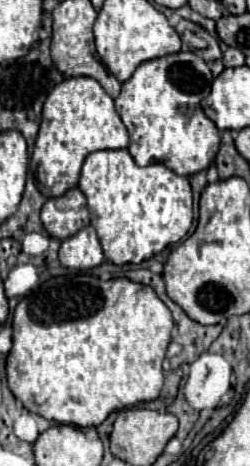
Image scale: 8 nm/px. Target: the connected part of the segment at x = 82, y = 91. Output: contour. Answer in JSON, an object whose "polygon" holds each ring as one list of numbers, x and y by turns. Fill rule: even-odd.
{"polygon":[[87,76,65,78,49,92,43,104,41,126,33,150,33,156,39,156,35,172,37,188,47,198,63,196,77,186,83,160,89,152,127,148,128,145,127,128,115,112,113,98,101,88,101,84]]}

